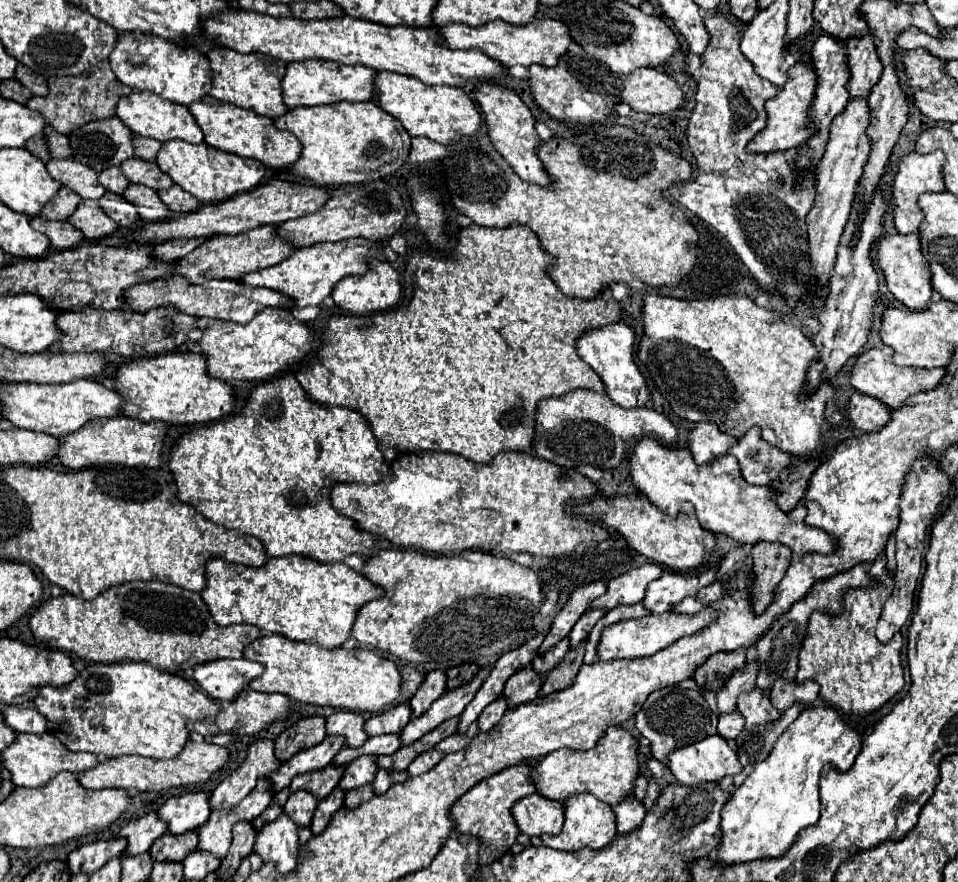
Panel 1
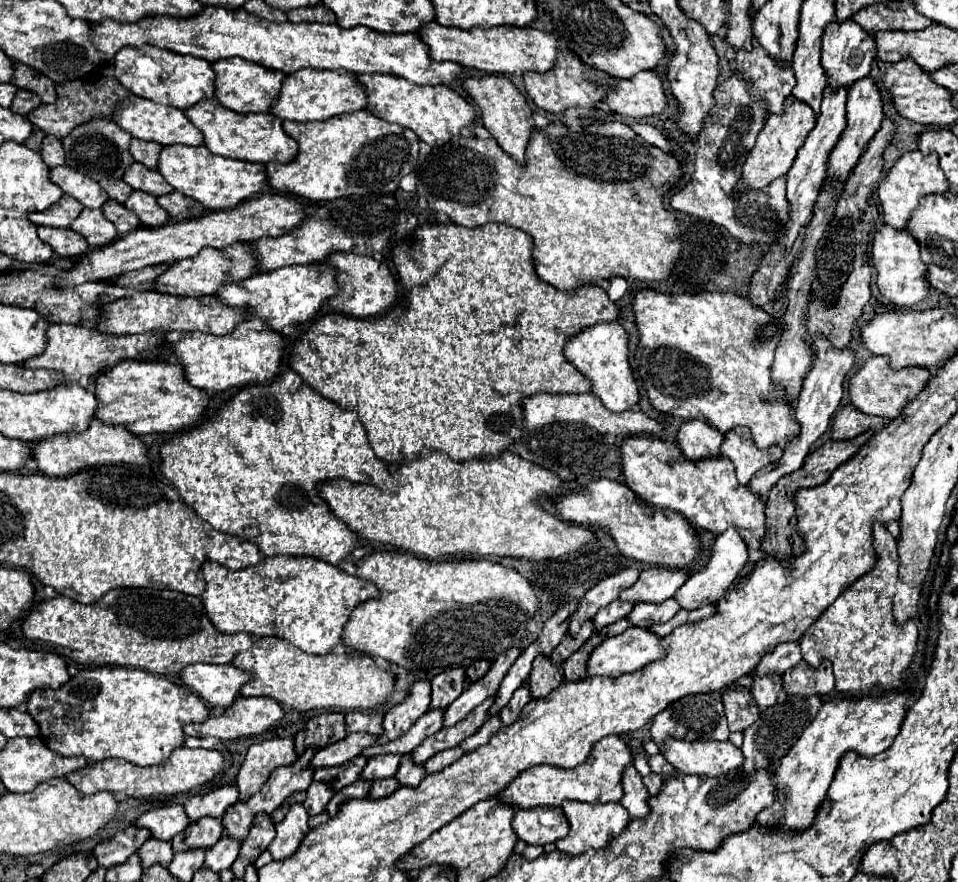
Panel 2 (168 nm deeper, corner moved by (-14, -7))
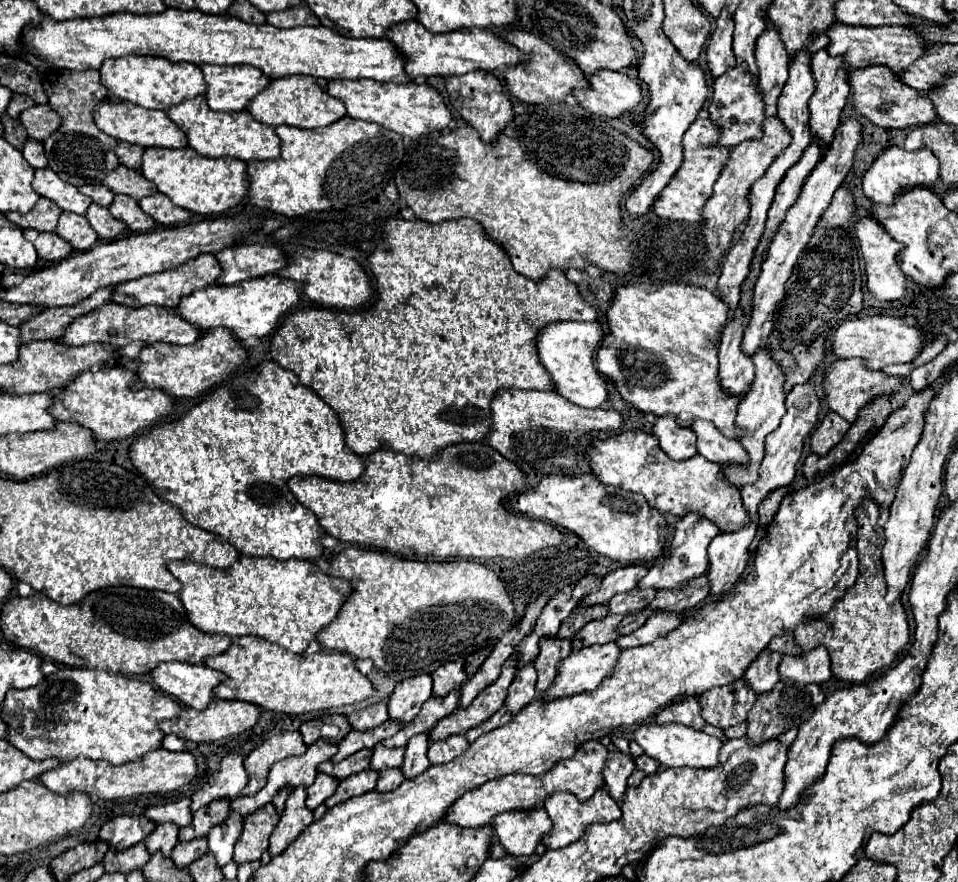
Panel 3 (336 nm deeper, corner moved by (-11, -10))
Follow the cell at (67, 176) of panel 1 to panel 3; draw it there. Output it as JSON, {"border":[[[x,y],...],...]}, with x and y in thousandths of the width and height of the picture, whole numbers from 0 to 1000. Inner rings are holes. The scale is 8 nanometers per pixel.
{"border":[[[42,190],[35,195],[33,213],[40,222],[58,229],[63,238],[71,238],[77,243],[88,243],[96,229],[92,227],[92,222],[84,220],[79,211],[65,206],[52,190]]]}

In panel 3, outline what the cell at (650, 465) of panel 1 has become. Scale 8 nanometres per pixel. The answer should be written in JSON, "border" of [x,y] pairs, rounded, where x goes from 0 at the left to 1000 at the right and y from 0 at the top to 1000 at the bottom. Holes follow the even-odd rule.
{"border":[[[656,488],[630,499],[618,499],[618,508],[614,508],[614,526],[618,537],[628,549],[666,558],[674,565],[676,574],[689,580],[697,580],[708,587],[718,580],[731,580],[735,587],[747,592],[754,603],[764,603],[783,592],[783,585],[772,567],[772,556],[752,540],[752,526],[735,522],[733,517],[724,517],[714,524],[699,522],[689,510],[683,492]]]}

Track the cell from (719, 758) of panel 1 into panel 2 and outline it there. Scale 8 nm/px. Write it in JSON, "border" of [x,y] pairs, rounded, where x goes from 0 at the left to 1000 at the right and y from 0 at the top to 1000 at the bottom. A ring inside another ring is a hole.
{"border":[[[696,838],[694,861],[715,879],[753,881],[776,867],[776,854],[761,840],[707,840]]]}

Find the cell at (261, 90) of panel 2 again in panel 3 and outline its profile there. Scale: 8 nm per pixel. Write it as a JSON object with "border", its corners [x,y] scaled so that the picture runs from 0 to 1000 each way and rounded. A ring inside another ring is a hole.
{"border":[[[209,75],[215,91],[215,116],[221,125],[253,127],[282,91],[263,75]]]}

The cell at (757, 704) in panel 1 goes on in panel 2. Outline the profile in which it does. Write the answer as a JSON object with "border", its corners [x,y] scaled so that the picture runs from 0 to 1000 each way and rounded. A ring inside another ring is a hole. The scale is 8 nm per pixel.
{"border":[[[803,765],[803,768],[788,770],[786,777],[784,777],[784,788],[786,788],[786,793],[788,793],[788,797],[794,806],[815,797],[822,790],[817,779],[815,779],[815,768],[813,765]]]}

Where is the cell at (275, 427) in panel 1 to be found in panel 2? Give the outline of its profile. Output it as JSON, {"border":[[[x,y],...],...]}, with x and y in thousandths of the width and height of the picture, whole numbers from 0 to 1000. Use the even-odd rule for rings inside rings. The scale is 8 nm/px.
{"border":[[[297,418],[291,427],[287,427],[283,434],[275,434],[275,437],[262,437],[262,439],[256,439],[254,443],[249,443],[224,473],[220,473],[218,477],[210,480],[208,484],[191,491],[189,495],[183,495],[178,498],[176,502],[168,505],[168,534],[170,539],[183,550],[183,554],[187,557],[187,561],[191,563],[191,568],[201,575],[201,579],[212,588],[216,591],[218,595],[222,595],[227,602],[231,604],[239,604],[239,607],[247,607],[247,609],[254,609],[262,616],[266,616],[272,627],[277,632],[285,632],[285,629],[320,629],[320,632],[329,632],[329,634],[335,634],[335,636],[341,636],[341,638],[350,638],[354,641],[356,636],[362,634],[362,629],[366,629],[366,625],[373,620],[375,616],[375,607],[368,604],[356,588],[350,588],[350,584],[346,582],[343,573],[339,566],[333,563],[333,548],[341,545],[341,543],[362,543],[362,545],[368,545],[368,548],[387,548],[387,550],[402,550],[402,545],[408,541],[406,539],[406,532],[404,527],[394,520],[394,516],[389,514],[387,505],[385,505],[385,498],[381,493],[381,484],[379,480],[375,477],[375,473],[368,468],[368,466],[360,466],[356,464],[354,459],[350,459],[348,455],[335,450],[331,443],[327,443],[320,434],[314,432],[314,427],[306,421],[306,418]]]}

